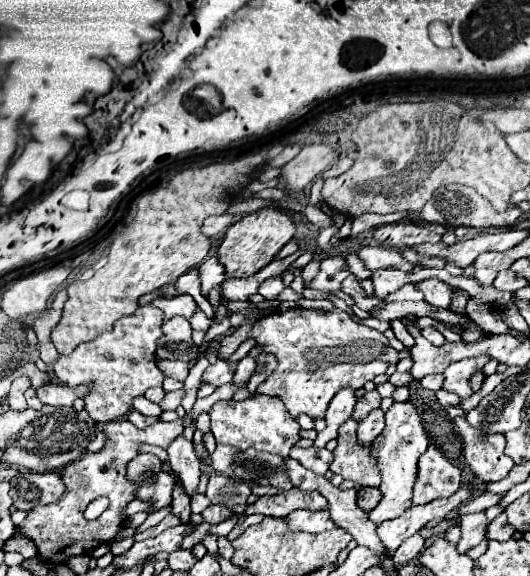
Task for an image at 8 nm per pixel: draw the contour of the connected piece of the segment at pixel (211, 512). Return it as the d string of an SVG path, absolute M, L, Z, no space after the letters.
M208 506L204 512L202 512L202 518L204 518L204 522L208 522L208 524L220 524L220 522L224 522L224 520L228 520L228 518L232 518L232 516L236 516L232 510L228 510L226 506Z

